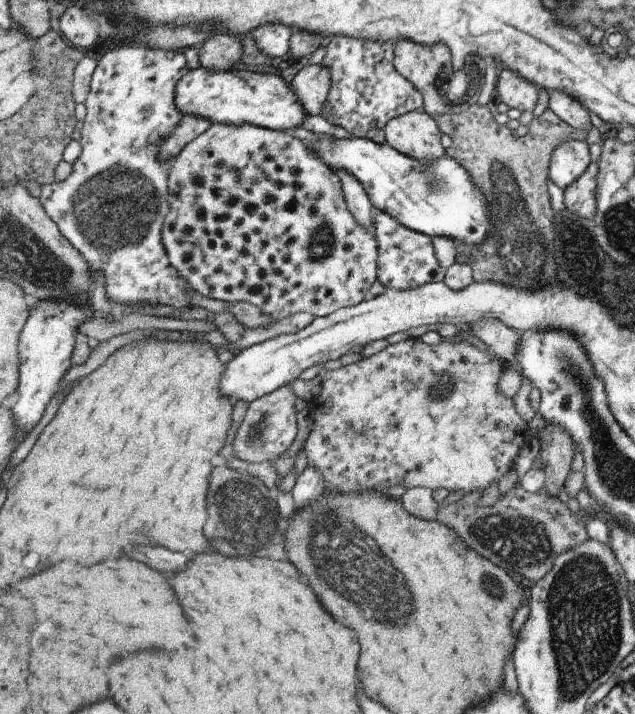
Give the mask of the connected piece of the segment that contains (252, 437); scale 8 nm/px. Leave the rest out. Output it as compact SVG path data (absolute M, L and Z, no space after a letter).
M287 384L285 388L249 402L249 410L245 414L243 428L237 430L237 442L235 442L235 458L249 462L249 464L261 464L263 460L271 460L273 464L279 460L283 452L289 450L289 446L297 438L297 420L295 420L295 392Z

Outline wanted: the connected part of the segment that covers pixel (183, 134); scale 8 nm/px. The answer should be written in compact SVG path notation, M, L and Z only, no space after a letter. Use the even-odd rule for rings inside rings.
M187 114L187 116L181 120L177 132L173 132L171 138L169 138L169 140L163 144L163 148L159 150L159 152L161 152L161 162L171 162L171 160L175 160L181 152L185 152L185 148L187 148L193 140L201 138L211 126L213 126L213 122L211 122L209 118L201 118L201 116L195 116L195 114Z

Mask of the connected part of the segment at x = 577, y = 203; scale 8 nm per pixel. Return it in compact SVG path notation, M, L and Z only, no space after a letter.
M591 162L587 170L569 186L565 188L565 210L571 210L573 214L593 220L597 212L597 200L595 200L595 190L597 190L597 172L599 164Z

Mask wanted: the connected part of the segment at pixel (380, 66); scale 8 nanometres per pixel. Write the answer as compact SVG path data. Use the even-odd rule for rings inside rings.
M337 36L329 44L327 56L321 62L333 70L333 88L321 116L329 124L345 128L355 138L367 138L373 128L385 130L391 120L397 120L409 112L423 112L423 92L397 70L395 60L395 42Z

